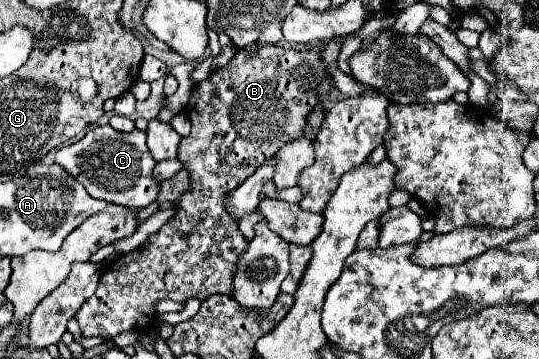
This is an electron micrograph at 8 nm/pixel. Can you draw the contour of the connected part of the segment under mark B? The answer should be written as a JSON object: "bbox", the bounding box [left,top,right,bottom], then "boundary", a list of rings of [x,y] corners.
{"bbox":[76,45,332,337],"boundary":[[[264,45],[264,47],[260,47],[260,49],[254,51],[254,53],[248,53],[246,49],[240,49],[240,51],[228,61],[228,65],[224,65],[224,67],[218,69],[218,71],[212,71],[208,79],[204,79],[204,81],[200,81],[200,83],[194,85],[194,89],[192,89],[192,105],[190,105],[190,101],[188,101],[188,105],[184,107],[184,113],[186,113],[186,115],[190,117],[190,121],[192,121],[192,133],[182,139],[182,143],[180,143],[180,153],[178,153],[180,161],[182,161],[186,167],[190,167],[190,189],[176,201],[176,205],[178,205],[176,215],[174,215],[156,235],[152,235],[152,237],[150,237],[146,243],[142,243],[136,251],[130,251],[130,253],[118,257],[116,263],[112,261],[112,263],[102,271],[96,293],[94,293],[90,299],[86,299],[84,305],[80,307],[80,311],[76,313],[76,319],[78,319],[78,323],[80,323],[80,329],[82,329],[82,335],[84,335],[84,337],[110,337],[110,335],[118,335],[118,333],[122,333],[122,331],[138,331],[138,333],[140,333],[140,331],[146,331],[144,327],[148,327],[152,321],[156,321],[154,305],[156,305],[156,301],[160,301],[160,299],[172,299],[172,301],[176,301],[176,303],[186,305],[188,299],[204,301],[206,297],[210,297],[210,295],[214,295],[214,293],[224,293],[224,295],[230,295],[230,293],[232,293],[232,275],[234,275],[234,269],[236,269],[234,265],[236,265],[238,255],[246,249],[246,239],[240,235],[236,223],[228,223],[228,219],[224,219],[224,195],[228,195],[228,191],[236,189],[236,185],[240,185],[240,183],[242,183],[246,177],[250,177],[266,159],[270,159],[270,157],[278,151],[280,143],[286,143],[288,139],[296,139],[296,135],[302,135],[304,125],[306,125],[306,115],[312,111],[312,107],[314,107],[318,101],[322,101],[322,99],[328,95],[330,83],[332,83],[332,81],[330,81],[328,69],[324,67],[324,61],[320,59],[320,55],[318,55],[316,51],[286,51],[286,49],[278,47],[278,45]]]}

